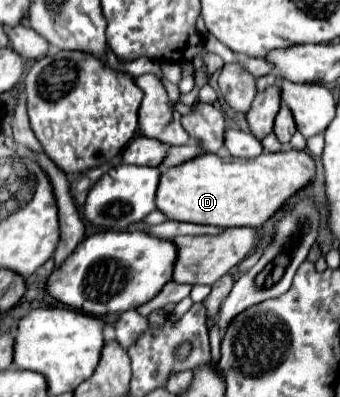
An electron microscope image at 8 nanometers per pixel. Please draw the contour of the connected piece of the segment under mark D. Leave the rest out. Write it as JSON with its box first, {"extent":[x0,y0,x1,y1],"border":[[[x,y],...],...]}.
{"extent":[157,151,317,227],"border":[[[277,151],[277,153],[261,153],[255,159],[239,159],[239,157],[223,157],[217,153],[199,153],[191,161],[185,161],[171,169],[161,169],[161,183],[157,189],[157,209],[165,211],[167,219],[177,219],[185,223],[201,223],[215,227],[263,227],[283,205],[301,189],[305,189],[315,179],[317,167],[309,151]]]}

